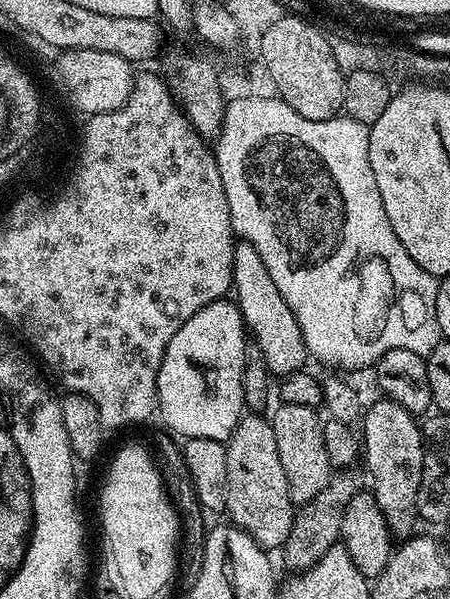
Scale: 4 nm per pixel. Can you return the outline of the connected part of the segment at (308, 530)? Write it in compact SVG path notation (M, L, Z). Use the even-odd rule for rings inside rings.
M348 467L342 471L332 472L329 483L321 490L317 499L309 499L309 503L298 506L293 531L289 531L289 539L285 539L281 556L291 571L302 571L313 567L329 551L329 547L340 544L341 519L345 519L345 507L349 507L353 495L357 495L363 488L363 481L355 474L354 468Z

